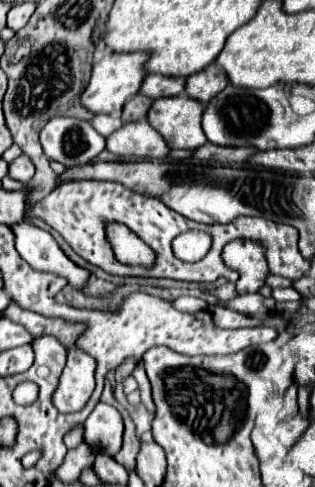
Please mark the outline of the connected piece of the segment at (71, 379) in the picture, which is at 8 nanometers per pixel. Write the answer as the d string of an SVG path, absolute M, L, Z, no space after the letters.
M57 319L57 323L65 327L65 335L55 335L55 337L59 337L69 347L69 357L61 373L59 385L53 393L53 405L61 413L75 413L79 407L87 403L89 395L93 393L93 387L95 387L93 359L83 351L75 349L75 339L83 331L83 325L65 323L61 319Z

